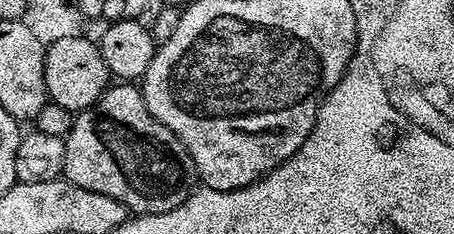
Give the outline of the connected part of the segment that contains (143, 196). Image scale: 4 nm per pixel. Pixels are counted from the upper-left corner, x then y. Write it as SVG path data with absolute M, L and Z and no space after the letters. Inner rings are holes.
M136 84L109 85L103 96L90 109L81 110L73 117L72 126L67 134L64 135L63 140L66 148L63 177L67 181L73 182L78 188L90 188L90 192L102 192L102 196L110 196L110 200L118 200L118 204L122 204L136 216L141 214L161 214L162 212L170 212L174 208L178 208L178 204L182 204L182 200L188 198L198 182L194 160L190 160L190 152L186 152L182 140L178 140L178 136L174 136L174 132L170 132L170 128L166 128L166 124L162 124L154 116L150 116L150 108L146 108L144 93L140 91L139 85Z

